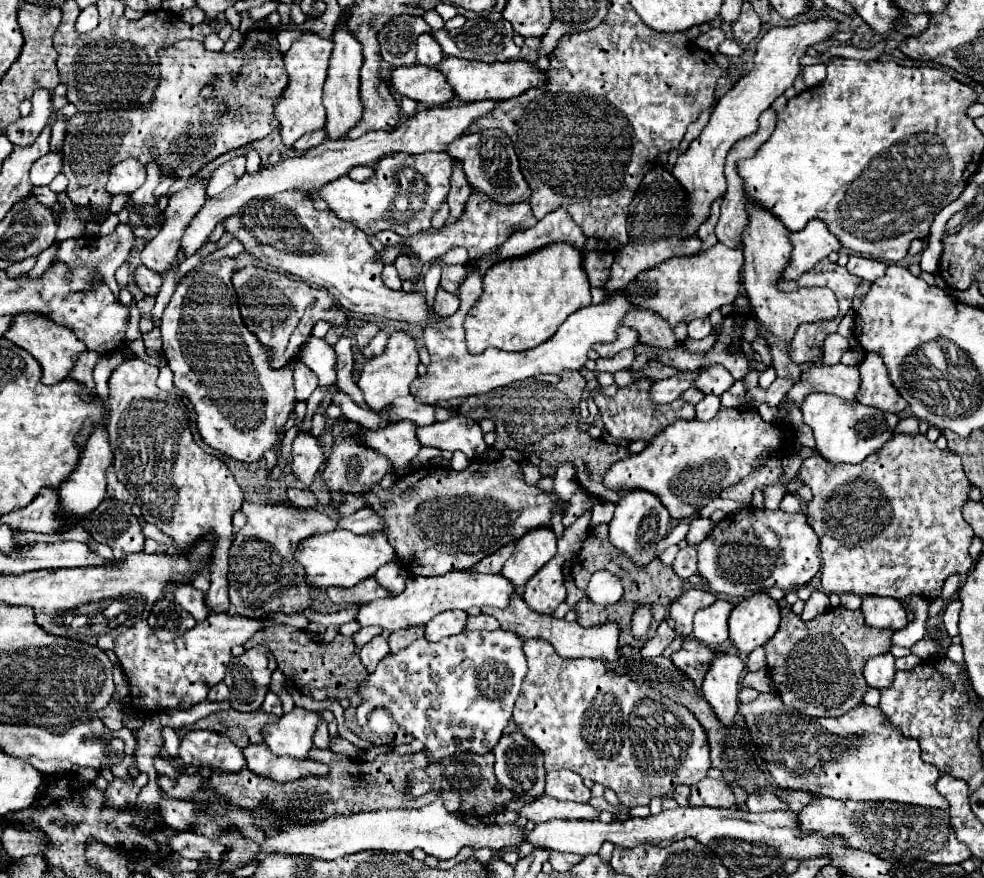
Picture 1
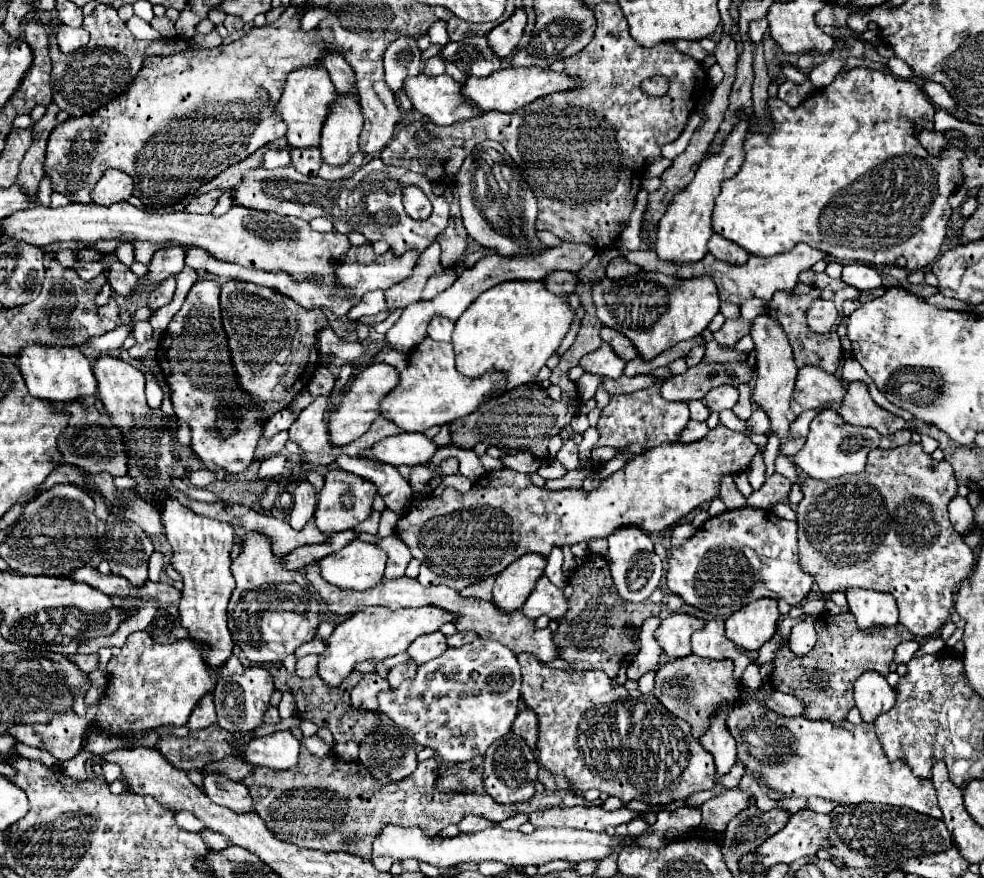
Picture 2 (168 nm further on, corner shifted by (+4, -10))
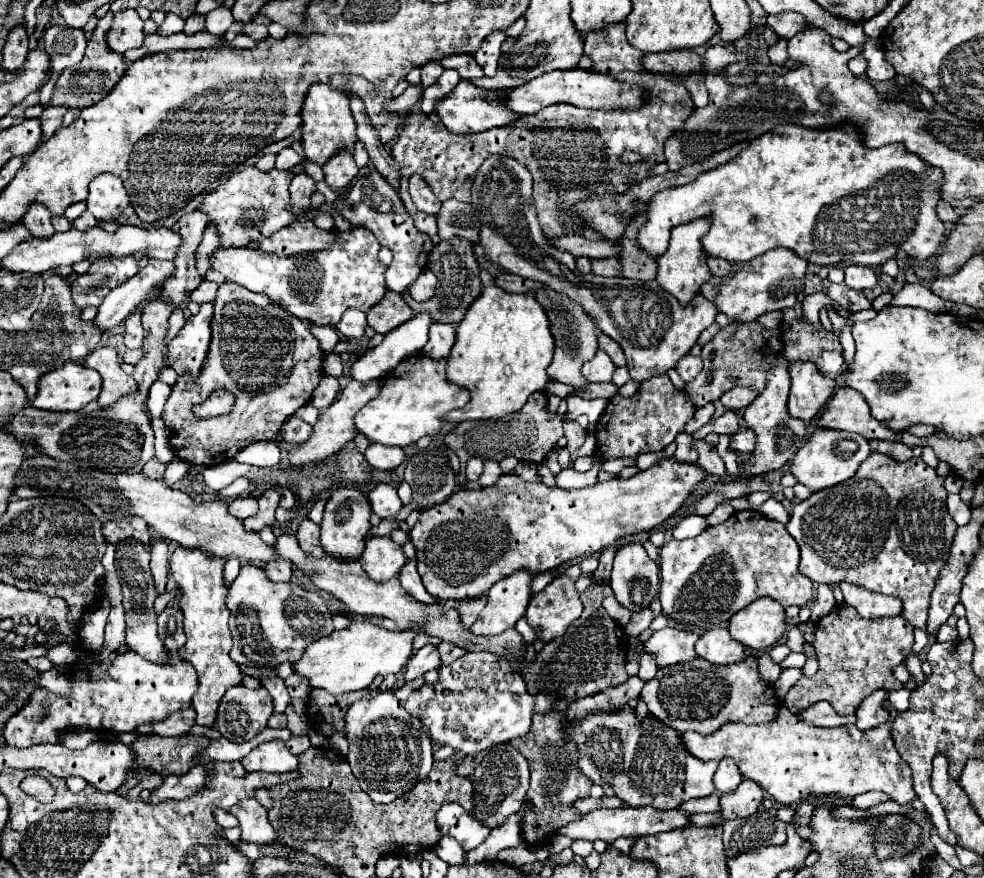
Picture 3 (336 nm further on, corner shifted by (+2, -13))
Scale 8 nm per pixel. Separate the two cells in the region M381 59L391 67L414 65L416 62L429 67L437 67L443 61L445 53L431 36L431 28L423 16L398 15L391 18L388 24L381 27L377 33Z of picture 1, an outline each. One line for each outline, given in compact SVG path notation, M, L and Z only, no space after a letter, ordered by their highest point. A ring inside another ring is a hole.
M398 15L391 18L388 24L381 27L377 33L377 41L380 47L381 59L384 59L391 67L414 65L417 62L417 45L416 37L421 33L431 34L431 28L424 21L423 16L415 15Z
M421 33L416 37L417 62L429 67L437 67L440 61L443 61L445 53L431 34Z

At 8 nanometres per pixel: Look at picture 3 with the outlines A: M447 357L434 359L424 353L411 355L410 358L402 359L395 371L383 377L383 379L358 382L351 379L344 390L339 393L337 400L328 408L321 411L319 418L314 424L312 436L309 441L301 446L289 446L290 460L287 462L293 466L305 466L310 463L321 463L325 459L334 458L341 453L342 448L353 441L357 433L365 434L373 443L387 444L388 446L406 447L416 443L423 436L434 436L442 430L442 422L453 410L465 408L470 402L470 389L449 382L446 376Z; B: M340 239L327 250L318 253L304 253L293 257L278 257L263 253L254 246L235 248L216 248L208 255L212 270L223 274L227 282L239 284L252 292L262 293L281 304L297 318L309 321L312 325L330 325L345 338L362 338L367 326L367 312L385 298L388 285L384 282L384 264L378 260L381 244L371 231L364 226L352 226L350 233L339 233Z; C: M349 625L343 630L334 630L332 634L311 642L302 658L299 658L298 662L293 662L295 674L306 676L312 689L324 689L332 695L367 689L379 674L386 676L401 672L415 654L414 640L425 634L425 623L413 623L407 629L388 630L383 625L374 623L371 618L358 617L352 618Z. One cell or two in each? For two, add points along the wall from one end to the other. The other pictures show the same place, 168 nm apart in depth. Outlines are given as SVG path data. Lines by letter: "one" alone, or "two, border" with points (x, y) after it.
A: two, border (383, 379), (377, 396), (370, 399), (353, 416), (353, 424), (357, 432)
B: two, border (366, 313), (357, 308), (349, 308), (341, 315), (335, 326)
C: one

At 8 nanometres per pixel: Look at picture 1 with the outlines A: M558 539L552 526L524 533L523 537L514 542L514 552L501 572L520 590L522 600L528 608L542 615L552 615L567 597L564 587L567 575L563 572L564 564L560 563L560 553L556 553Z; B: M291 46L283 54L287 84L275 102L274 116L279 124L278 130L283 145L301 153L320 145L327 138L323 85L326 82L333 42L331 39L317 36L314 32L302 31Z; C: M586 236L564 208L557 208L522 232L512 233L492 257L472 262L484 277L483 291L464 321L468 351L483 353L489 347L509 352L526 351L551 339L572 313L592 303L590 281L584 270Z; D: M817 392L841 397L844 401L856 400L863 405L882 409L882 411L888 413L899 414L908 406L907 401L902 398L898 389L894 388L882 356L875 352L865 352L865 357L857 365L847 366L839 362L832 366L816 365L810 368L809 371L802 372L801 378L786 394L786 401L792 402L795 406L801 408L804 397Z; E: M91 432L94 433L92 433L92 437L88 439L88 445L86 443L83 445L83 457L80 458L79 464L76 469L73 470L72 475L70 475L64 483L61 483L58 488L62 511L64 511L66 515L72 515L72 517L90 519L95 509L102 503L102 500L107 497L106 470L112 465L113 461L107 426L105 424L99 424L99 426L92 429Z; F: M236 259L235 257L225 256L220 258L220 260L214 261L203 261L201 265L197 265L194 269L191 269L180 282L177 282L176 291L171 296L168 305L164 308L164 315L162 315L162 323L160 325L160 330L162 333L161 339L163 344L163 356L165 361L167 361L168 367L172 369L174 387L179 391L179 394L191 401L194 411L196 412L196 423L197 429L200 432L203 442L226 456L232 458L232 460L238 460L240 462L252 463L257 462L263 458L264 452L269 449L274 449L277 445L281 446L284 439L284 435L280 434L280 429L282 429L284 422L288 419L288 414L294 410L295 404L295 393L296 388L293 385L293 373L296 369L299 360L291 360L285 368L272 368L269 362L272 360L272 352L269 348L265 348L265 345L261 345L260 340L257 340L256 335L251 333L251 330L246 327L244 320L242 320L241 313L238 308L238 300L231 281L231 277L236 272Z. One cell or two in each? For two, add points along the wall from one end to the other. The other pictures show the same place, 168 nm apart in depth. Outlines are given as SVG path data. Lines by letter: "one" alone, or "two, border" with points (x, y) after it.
A: two, border (556, 553), (537, 571), (519, 589)
B: two, border (324, 128), (317, 128), (304, 133), (293, 144), (293, 147)
C: two, border (584, 252), (573, 244), (559, 241), (528, 255), (498, 260), (484, 274)
D: two, border (859, 364), (859, 384), (855, 399)
E: one
F: one

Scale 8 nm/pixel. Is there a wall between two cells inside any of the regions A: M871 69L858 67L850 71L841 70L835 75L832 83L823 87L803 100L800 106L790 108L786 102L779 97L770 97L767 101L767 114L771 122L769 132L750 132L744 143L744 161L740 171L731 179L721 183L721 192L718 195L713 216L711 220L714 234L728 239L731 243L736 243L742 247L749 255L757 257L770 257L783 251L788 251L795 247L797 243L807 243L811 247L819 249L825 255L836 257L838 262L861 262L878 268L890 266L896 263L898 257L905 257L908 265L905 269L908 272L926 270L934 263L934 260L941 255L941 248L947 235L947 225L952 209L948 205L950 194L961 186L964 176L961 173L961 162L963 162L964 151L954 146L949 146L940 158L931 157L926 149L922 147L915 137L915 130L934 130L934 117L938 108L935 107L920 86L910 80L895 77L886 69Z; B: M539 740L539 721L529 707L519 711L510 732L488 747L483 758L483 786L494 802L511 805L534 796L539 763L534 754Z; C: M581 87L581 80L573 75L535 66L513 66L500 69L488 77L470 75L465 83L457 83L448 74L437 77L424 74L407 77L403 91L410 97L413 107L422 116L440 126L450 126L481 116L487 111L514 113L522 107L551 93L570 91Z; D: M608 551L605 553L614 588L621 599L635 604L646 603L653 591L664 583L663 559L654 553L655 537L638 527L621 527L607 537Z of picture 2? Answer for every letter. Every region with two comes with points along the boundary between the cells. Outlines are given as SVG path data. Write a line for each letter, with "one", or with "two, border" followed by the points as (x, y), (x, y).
A: one
B: two, border (510, 730), (516, 732), (533, 753)
C: two, border (462, 84), (462, 94), (484, 112)
D: one

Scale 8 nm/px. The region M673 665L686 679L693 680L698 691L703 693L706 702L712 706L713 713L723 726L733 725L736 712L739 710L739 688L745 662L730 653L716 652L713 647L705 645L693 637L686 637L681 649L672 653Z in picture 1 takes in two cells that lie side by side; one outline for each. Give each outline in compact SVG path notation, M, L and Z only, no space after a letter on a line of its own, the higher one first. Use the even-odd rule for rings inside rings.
M686 637L681 649L672 653L669 659L672 659L673 665L686 679L693 680L697 690L701 690L702 680L712 659L715 656L715 649L705 645L702 641L693 637Z
M715 652L702 680L700 691L723 726L733 725L739 710L740 677L745 667L745 662L735 654Z

